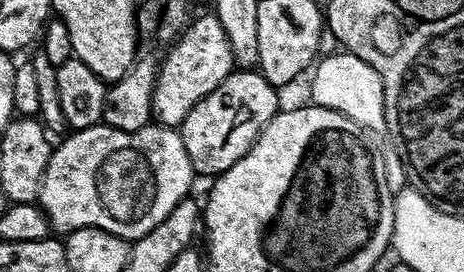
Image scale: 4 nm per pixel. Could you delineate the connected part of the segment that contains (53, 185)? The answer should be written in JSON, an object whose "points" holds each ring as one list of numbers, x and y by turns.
{"points":[[102,122,90,128,79,128,70,131,65,138,66,140,61,145,58,143,54,147,51,158,47,162,47,170,43,174,41,195,39,197,39,206,44,210,45,217,49,219,54,233,61,232,60,234,68,234,74,232,76,228,102,228,111,234,122,236,123,239,132,242,143,238,151,230,155,230,155,226,159,226,159,222,163,222,163,218,167,218,167,214,171,214,171,210,175,210,175,206,179,206,179,202,186,199,192,193,189,191,193,188,195,173,191,166,191,158,187,158,187,150,183,146,183,138,178,129,162,128,160,124,153,122,134,132,124,132,118,128,111,128,108,124]]}

